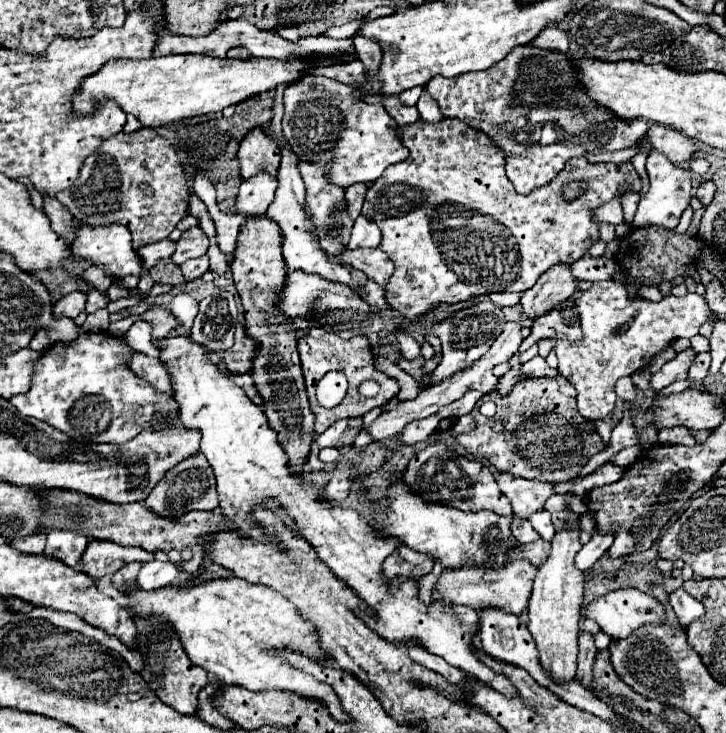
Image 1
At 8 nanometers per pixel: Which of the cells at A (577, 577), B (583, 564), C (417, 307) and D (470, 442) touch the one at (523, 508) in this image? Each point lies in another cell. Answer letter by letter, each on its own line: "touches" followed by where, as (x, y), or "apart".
A: apart
B: apart
C: apart
D: touches (524, 477)

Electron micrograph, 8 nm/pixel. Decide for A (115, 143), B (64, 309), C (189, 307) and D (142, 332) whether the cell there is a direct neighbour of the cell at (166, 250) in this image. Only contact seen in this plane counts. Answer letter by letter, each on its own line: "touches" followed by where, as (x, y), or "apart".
A: touches (152, 243)
B: apart
C: apart
D: apart

